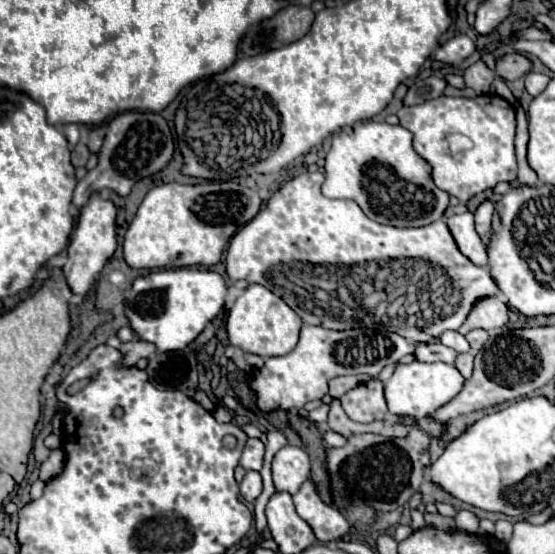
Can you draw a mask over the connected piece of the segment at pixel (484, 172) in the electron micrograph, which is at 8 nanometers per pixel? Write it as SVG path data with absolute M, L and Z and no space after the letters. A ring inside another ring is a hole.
M478 95L474 99L466 97L438 97L434 101L424 101L414 107L400 107L398 111L400 125L412 131L414 149L422 159L432 167L434 183L466 203L472 195L492 189L500 181L512 183L518 175L516 153L514 153L514 135L516 119L514 107L498 95ZM452 133L466 135L474 141L474 147L462 153L452 153L446 137Z

